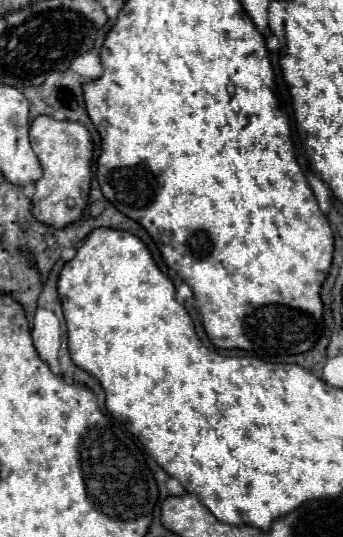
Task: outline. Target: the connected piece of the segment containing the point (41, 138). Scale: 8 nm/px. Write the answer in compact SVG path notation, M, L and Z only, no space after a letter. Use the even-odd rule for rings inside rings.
M37 116L31 124L31 146L43 166L43 178L35 184L33 196L33 216L53 228L65 228L77 222L87 206L91 190L91 160L93 160L93 140L85 126L71 120L55 120L51 116ZM73 200L75 206L67 202Z

